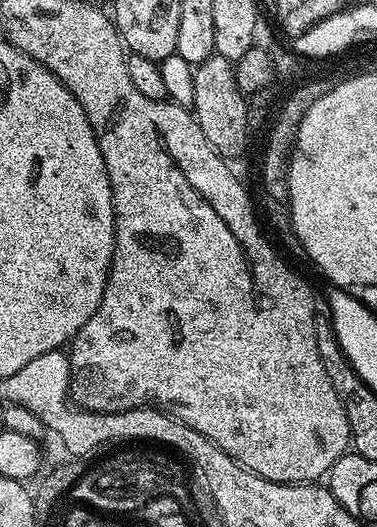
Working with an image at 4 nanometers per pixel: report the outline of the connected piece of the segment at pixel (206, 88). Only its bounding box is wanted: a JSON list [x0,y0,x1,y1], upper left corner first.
[192,54,249,158]

